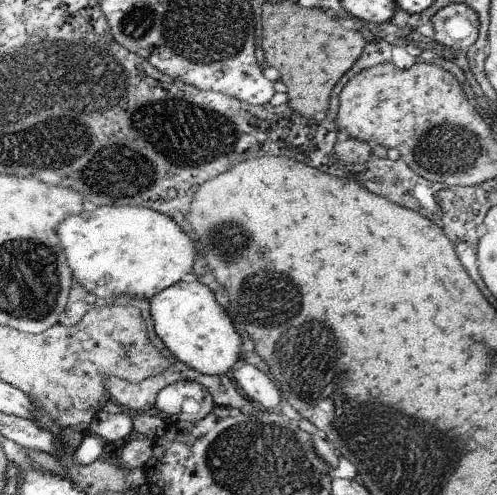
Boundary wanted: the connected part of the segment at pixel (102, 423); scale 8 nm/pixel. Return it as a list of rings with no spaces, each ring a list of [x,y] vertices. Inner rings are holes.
[[[100,410],[92,417],[89,430],[106,442],[118,442],[131,436],[133,419],[124,412],[110,414]]]

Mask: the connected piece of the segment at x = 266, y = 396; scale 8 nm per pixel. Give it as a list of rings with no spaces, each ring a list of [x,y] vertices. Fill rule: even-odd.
[[[244,363],[230,376],[242,395],[258,404],[264,410],[277,411],[280,404],[280,390],[272,382],[267,370],[259,369],[250,363]]]

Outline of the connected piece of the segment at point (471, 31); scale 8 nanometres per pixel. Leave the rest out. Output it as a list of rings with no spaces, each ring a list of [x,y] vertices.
[[[454,3],[438,10],[431,18],[436,33],[433,44],[450,48],[468,48],[479,39],[479,16],[467,4]]]

